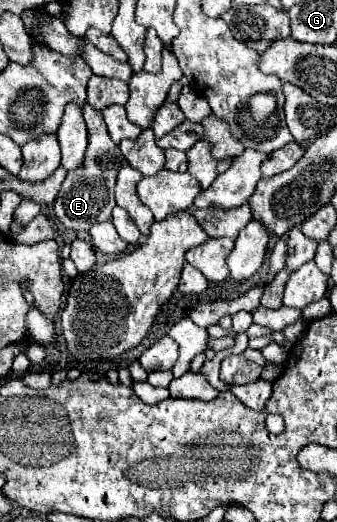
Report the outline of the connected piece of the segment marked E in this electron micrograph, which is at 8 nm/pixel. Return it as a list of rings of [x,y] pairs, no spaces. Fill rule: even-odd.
[[[88,102],[82,106],[82,116],[88,126],[88,148],[86,148],[86,158],[82,164],[80,174],[86,176],[82,180],[64,180],[62,188],[54,200],[54,212],[56,218],[70,230],[88,230],[96,222],[110,220],[112,208],[116,206],[114,202],[114,184],[116,184],[116,174],[122,164],[122,154],[118,144],[114,144],[108,136],[106,124],[102,120],[102,114],[96,112]]]

